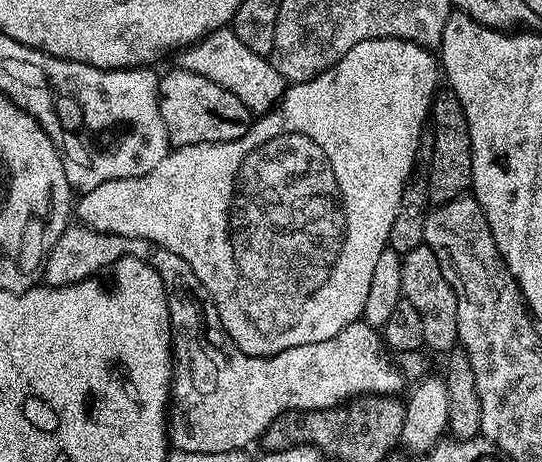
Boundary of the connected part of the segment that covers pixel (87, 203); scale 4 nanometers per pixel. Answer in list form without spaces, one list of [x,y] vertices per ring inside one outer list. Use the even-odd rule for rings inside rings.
[[[374,38],[358,42],[358,46],[351,48],[339,62],[325,72],[319,72],[312,80],[289,83],[276,107],[253,119],[242,138],[221,144],[191,144],[169,151],[168,156],[154,166],[154,170],[138,178],[102,182],[102,186],[94,186],[94,190],[83,193],[75,201],[75,215],[86,228],[129,238],[140,236],[155,247],[174,250],[178,258],[186,258],[190,270],[194,270],[198,282],[208,293],[208,299],[216,307],[226,334],[247,356],[276,356],[294,346],[326,342],[326,338],[334,338],[334,334],[363,317],[370,278],[374,275],[378,254],[388,247],[390,226],[394,226],[394,214],[398,214],[398,202],[402,202],[404,188],[413,179],[412,167],[416,164],[416,151],[420,148],[420,131],[423,128],[425,131],[432,97],[438,91],[436,83],[441,83],[441,80],[437,57],[420,44],[398,38]]]

